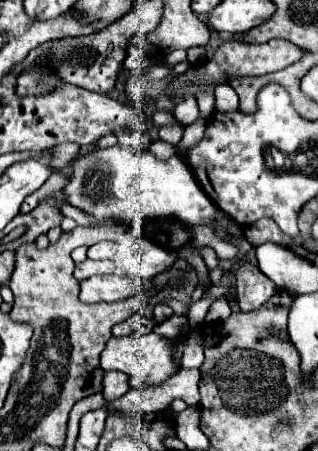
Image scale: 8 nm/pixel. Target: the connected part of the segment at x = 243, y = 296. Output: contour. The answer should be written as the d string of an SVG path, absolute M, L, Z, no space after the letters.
M242 263L234 271L234 293L242 311L254 311L262 307L276 291L278 289L274 283L270 283L270 279L266 279L266 275L262 275L262 271L258 271L254 265Z

